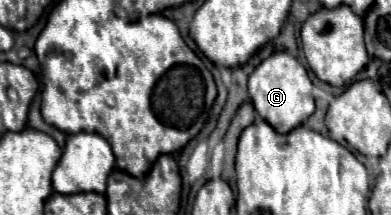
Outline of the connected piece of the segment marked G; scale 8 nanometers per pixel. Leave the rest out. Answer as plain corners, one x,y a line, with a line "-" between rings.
274,52
268,56
248,78
248,92
252,96
256,112
278,132
288,134
296,126
302,126
314,112
312,82
306,68
288,52

